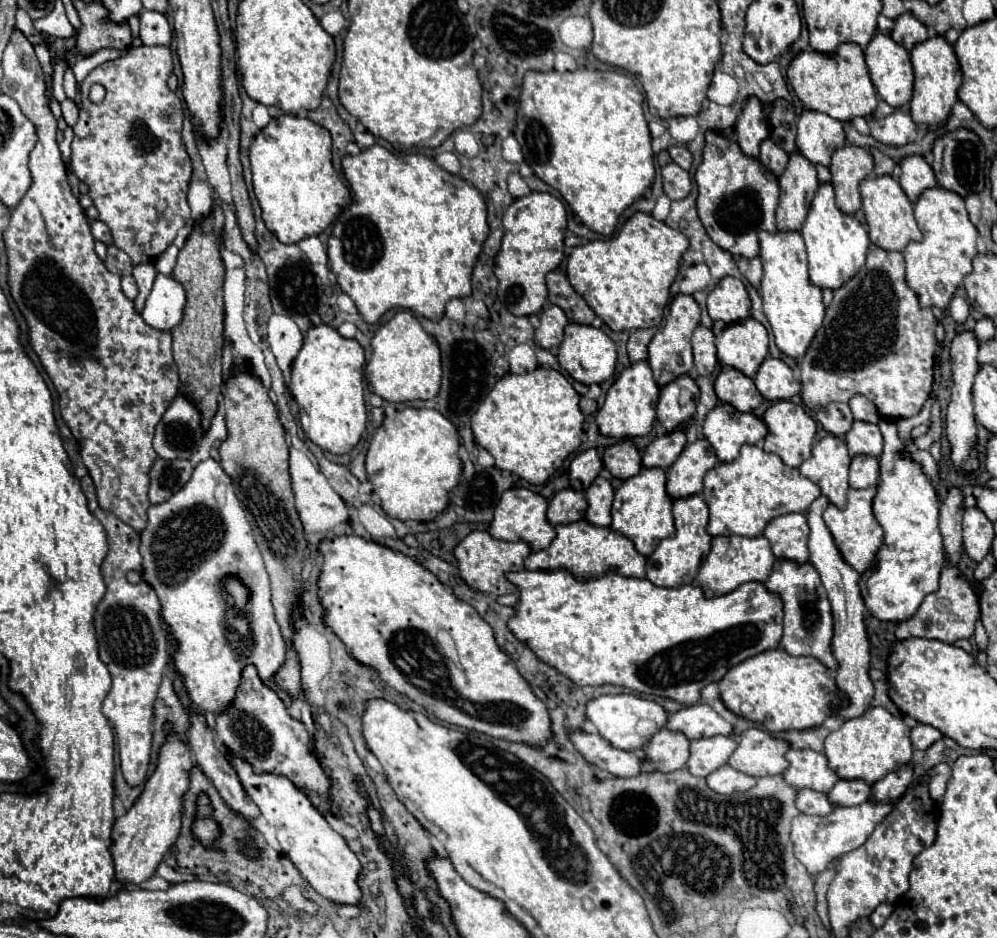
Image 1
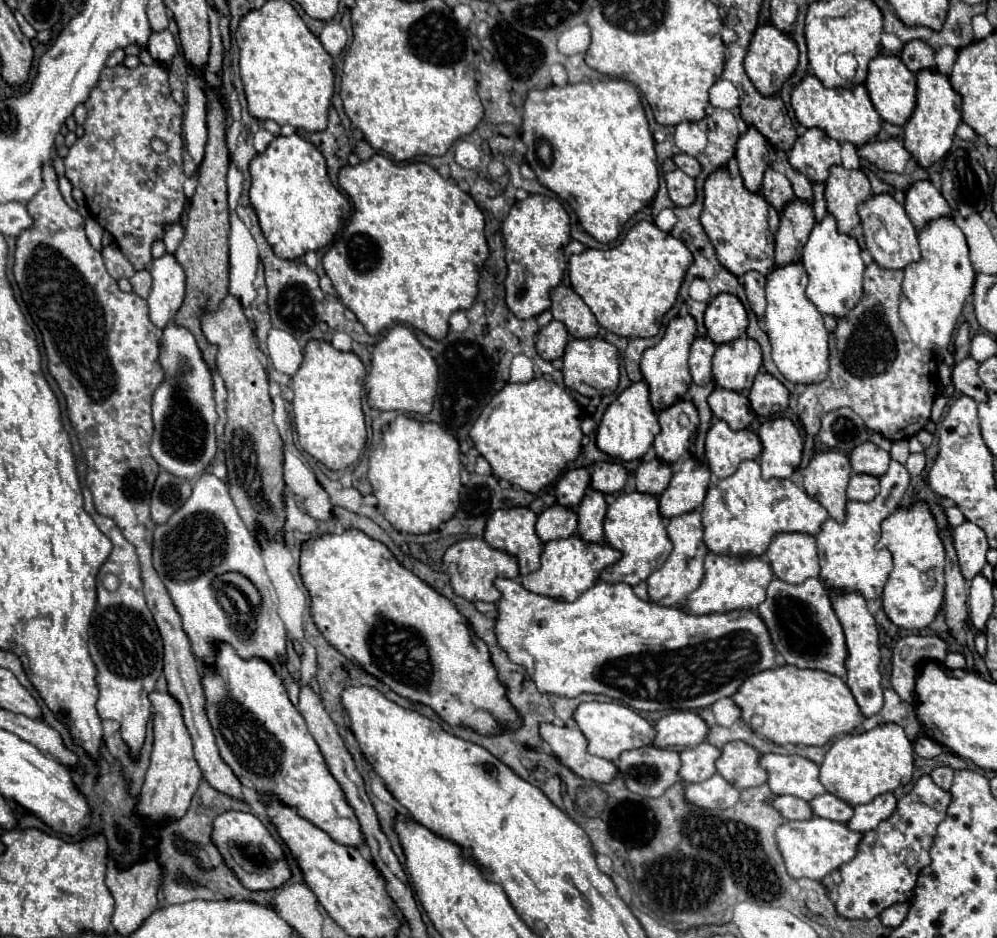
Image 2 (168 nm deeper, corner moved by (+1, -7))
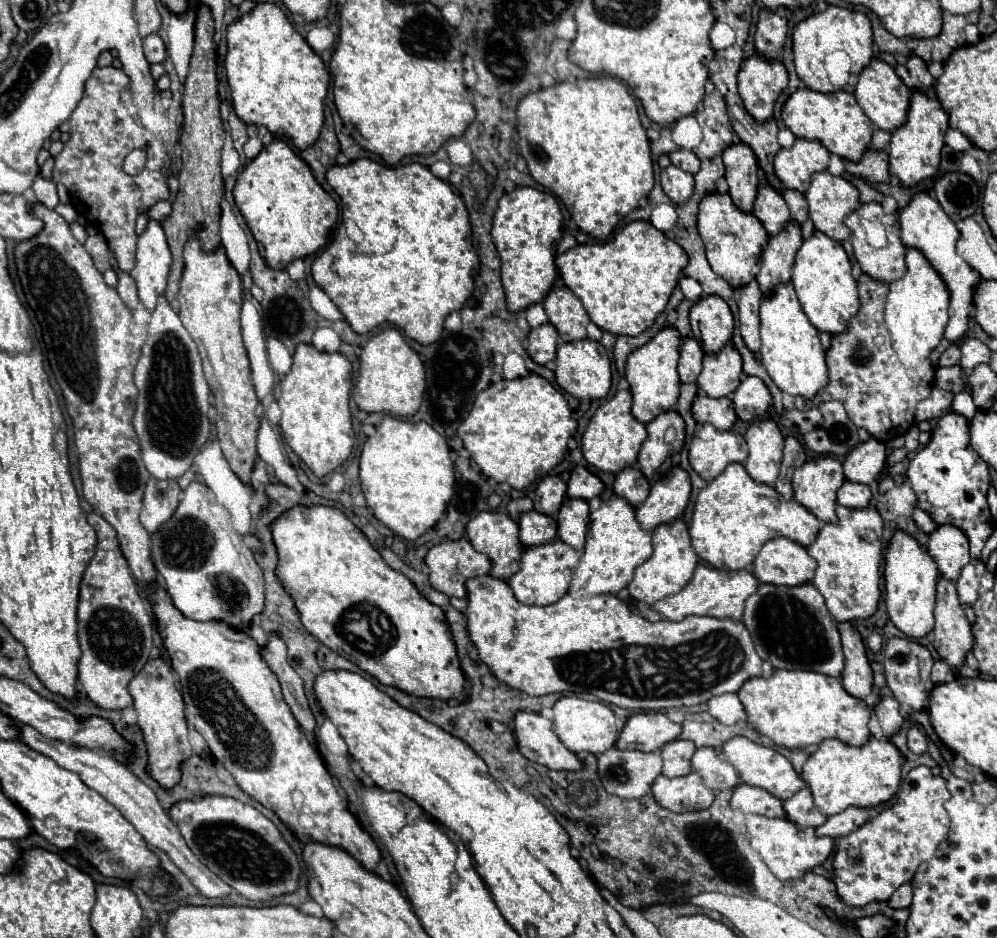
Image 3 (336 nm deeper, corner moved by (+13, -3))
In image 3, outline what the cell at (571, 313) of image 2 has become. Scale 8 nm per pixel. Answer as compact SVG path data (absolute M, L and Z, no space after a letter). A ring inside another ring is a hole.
M551 288L549 294L547 294L545 300L543 300L543 308L545 308L547 316L549 316L549 322L557 328L561 340L573 342L573 340L587 338L585 328L587 328L587 324L589 324L589 316L587 316L581 300L579 300L573 292L569 292L569 288Z

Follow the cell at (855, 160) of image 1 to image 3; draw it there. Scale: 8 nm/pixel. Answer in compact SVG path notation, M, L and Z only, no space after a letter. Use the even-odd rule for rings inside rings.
M827 170L815 172L811 178L805 196L815 228L837 242L845 240L851 234L845 218L859 206L859 190L843 176L833 176Z

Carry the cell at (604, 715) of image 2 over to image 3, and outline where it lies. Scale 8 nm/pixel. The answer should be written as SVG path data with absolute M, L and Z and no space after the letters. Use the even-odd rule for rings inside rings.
M563 696L553 706L555 722L553 730L559 736L559 740L575 754L601 754L615 746L625 720L619 720L613 710L603 702L587 702L577 696Z

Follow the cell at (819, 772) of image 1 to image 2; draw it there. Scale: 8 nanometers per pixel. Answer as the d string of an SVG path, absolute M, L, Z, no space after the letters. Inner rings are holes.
M761 754L759 766L769 774L769 788L773 794L789 794L801 800L813 800L825 794L819 782L819 766L803 756L781 756L781 754Z

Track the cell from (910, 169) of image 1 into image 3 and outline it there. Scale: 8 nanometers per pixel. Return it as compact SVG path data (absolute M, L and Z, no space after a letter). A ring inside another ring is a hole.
M929 192L913 194L909 204L903 210L899 210L899 222L901 222L901 240L903 240L903 244L919 248L925 254L925 258L929 260L929 264L941 274L941 278L945 280L945 284L951 292L949 324L947 324L947 330L945 330L945 340L955 342L967 330L973 286L981 280L981 276L977 272L973 272L969 268L969 264L965 264L965 260L961 260L961 256L957 256L955 242L959 238L959 230L955 230L955 222L943 212L941 204L937 204L937 200Z

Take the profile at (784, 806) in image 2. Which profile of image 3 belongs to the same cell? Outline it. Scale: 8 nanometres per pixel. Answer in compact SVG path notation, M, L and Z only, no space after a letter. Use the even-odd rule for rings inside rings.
M741 784L735 788L733 798L731 798L731 808L737 812L761 814L761 816L769 816L769 818L785 816L783 802L779 798L775 798L773 794L769 794L763 788L755 788L755 786L747 786L747 784Z

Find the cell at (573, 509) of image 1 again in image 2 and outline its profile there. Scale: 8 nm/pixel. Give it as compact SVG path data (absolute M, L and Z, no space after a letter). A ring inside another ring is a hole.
M559 504L549 506L539 514L535 530L541 542L573 536L577 530L577 514L571 508L565 508Z

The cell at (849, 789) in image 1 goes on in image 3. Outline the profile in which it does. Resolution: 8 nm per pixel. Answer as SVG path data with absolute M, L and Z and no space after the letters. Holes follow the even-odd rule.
M803 788L795 796L791 796L789 800L785 800L783 808L785 808L789 820L793 820L795 824L801 824L801 828L805 824L821 826L827 820L827 816L815 806L813 794L809 792L809 788Z

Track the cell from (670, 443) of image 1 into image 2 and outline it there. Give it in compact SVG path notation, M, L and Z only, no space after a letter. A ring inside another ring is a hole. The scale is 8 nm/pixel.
M651 460L651 462L645 462L637 468L635 472L635 484L637 484L637 492L643 492L643 494L651 494L651 496L661 496L661 492L669 486L671 482L671 466L661 462L661 460Z

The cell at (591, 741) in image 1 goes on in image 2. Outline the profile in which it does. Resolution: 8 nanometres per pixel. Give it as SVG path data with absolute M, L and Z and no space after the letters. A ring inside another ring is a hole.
M545 722L539 724L539 736L545 744L549 744L561 764L565 764L575 776L593 782L611 782L615 778L617 766L605 758L591 756L581 730Z

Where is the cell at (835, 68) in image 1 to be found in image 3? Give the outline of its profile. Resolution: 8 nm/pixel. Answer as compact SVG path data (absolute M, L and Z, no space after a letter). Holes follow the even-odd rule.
M797 88L789 96L789 100L783 104L781 118L797 138L819 140L831 154L837 154L841 158L855 160L855 162L869 148L871 134L873 134L873 122L865 116L865 112L861 110L861 106L857 104L851 92L823 94L809 88Z

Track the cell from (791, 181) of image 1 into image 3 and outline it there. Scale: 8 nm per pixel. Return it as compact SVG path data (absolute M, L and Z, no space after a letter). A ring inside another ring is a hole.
M789 220L779 234L769 238L763 258L761 258L761 270L757 274L757 282L763 294L769 292L773 284L791 280L793 256L797 254L801 240L803 240L801 226L795 220Z

